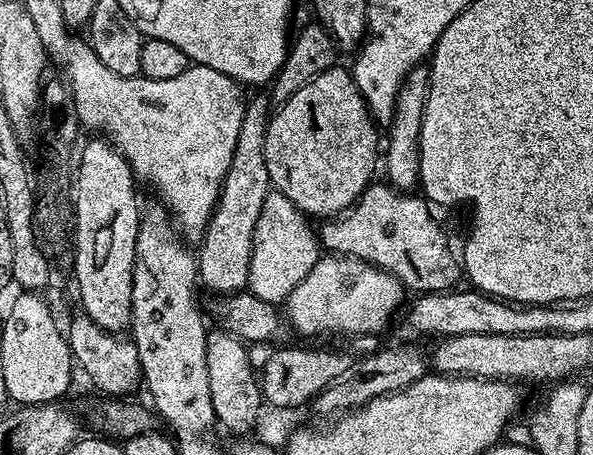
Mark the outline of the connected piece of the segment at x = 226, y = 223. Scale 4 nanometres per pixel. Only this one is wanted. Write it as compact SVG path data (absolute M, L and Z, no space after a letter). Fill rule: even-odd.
M267 95L256 96L244 106L242 126L238 130L238 142L234 146L234 158L230 158L230 170L226 170L224 185L216 209L208 219L198 247L198 280L215 294L243 292L248 286L250 254L254 238L254 226L258 224L258 214L262 202L268 197L270 181L266 170L264 143L270 119L270 100Z

